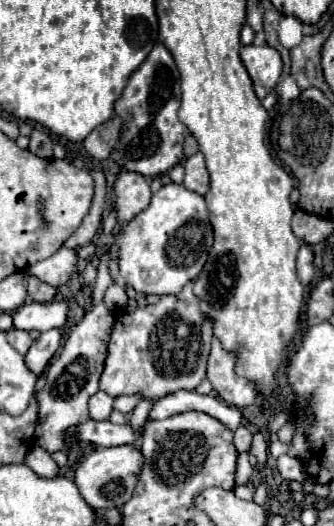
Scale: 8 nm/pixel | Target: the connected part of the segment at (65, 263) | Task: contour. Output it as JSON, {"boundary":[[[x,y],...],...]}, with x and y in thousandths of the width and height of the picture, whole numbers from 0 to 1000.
{"boundary":[[[183,470],[153,489],[87,504],[87,519],[159,546],[177,546],[201,538],[219,519],[231,519],[231,477]]]}

